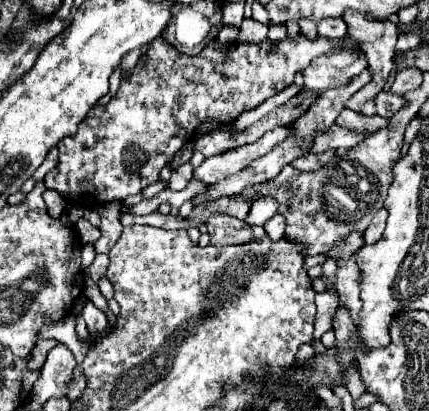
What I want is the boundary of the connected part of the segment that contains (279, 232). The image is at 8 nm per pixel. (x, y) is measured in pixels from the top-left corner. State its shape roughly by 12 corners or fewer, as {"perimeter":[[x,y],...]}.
{"perimeter":[[274,216],[264,224],[272,242],[284,236],[284,216]]}

